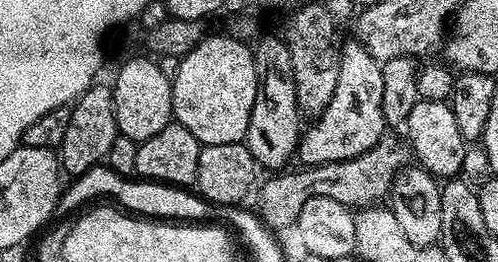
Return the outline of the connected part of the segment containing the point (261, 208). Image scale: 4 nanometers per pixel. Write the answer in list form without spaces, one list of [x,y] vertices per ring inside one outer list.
[[[393,134],[386,135],[367,154],[359,154],[350,160],[340,160],[330,164],[305,166],[302,172],[282,171],[273,174],[269,181],[256,193],[256,211],[263,223],[274,230],[292,229],[296,225],[303,206],[311,198],[326,196],[344,204],[350,210],[360,210],[380,205],[390,195],[390,188],[397,173],[411,160],[411,152],[404,139],[396,140]]]

